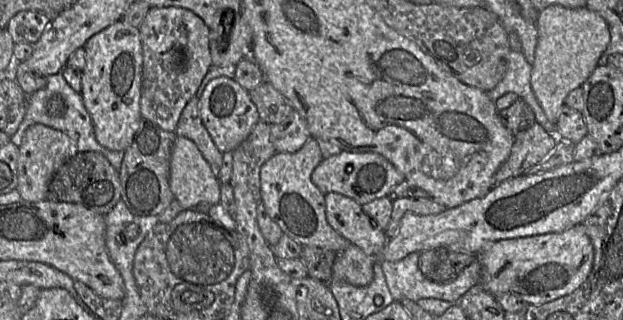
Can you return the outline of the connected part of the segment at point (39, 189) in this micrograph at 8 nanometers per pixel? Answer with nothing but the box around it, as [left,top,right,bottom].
[17,123,78,202]

